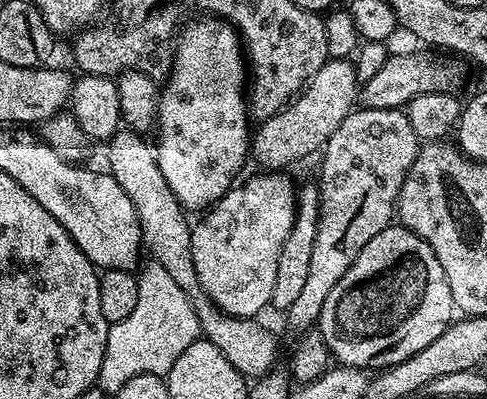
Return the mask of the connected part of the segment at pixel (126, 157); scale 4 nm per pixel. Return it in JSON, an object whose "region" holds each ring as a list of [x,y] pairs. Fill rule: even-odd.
{"region":[[[121,128],[113,132],[107,139],[108,166],[107,173],[118,180],[122,192],[130,196],[130,204],[134,204],[134,212],[138,212],[140,225],[140,241],[147,257],[166,268],[167,273],[176,281],[178,287],[186,292],[194,312],[198,316],[200,333],[245,379],[255,380],[261,374],[268,373],[277,365],[276,338],[256,318],[239,318],[220,310],[214,300],[202,288],[198,280],[198,268],[194,268],[194,252],[192,251],[192,226],[188,222],[189,215],[183,206],[170,192],[162,170],[158,168],[156,152],[151,141],[135,130]]]}

